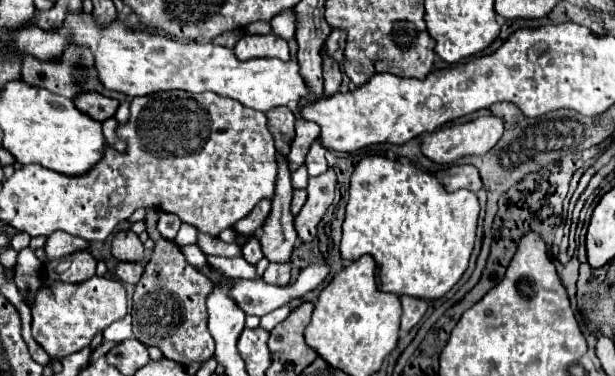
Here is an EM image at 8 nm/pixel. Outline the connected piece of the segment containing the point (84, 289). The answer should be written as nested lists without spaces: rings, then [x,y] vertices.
[[[96,276],[80,284],[54,282],[54,286],[46,286],[44,282],[32,300],[32,336],[50,356],[64,358],[90,346],[96,334],[124,318],[126,312],[126,290],[120,280]]]

